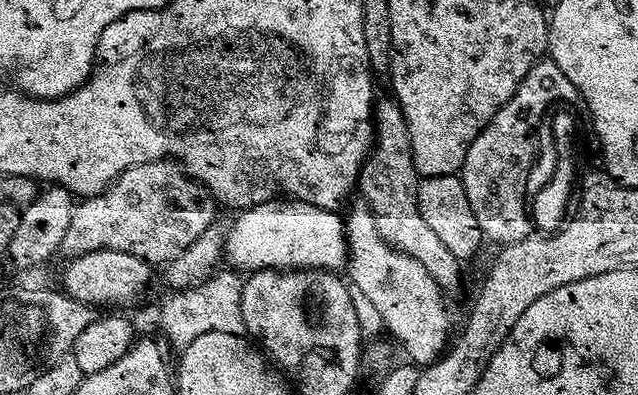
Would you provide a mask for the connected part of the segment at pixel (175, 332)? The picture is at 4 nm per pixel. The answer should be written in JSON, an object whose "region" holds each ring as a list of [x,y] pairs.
{"region":[[[230,270],[219,271],[209,279],[186,289],[177,289],[162,308],[160,324],[167,343],[176,350],[187,348],[201,334],[224,333],[243,337],[247,331],[241,309],[242,280]]]}

